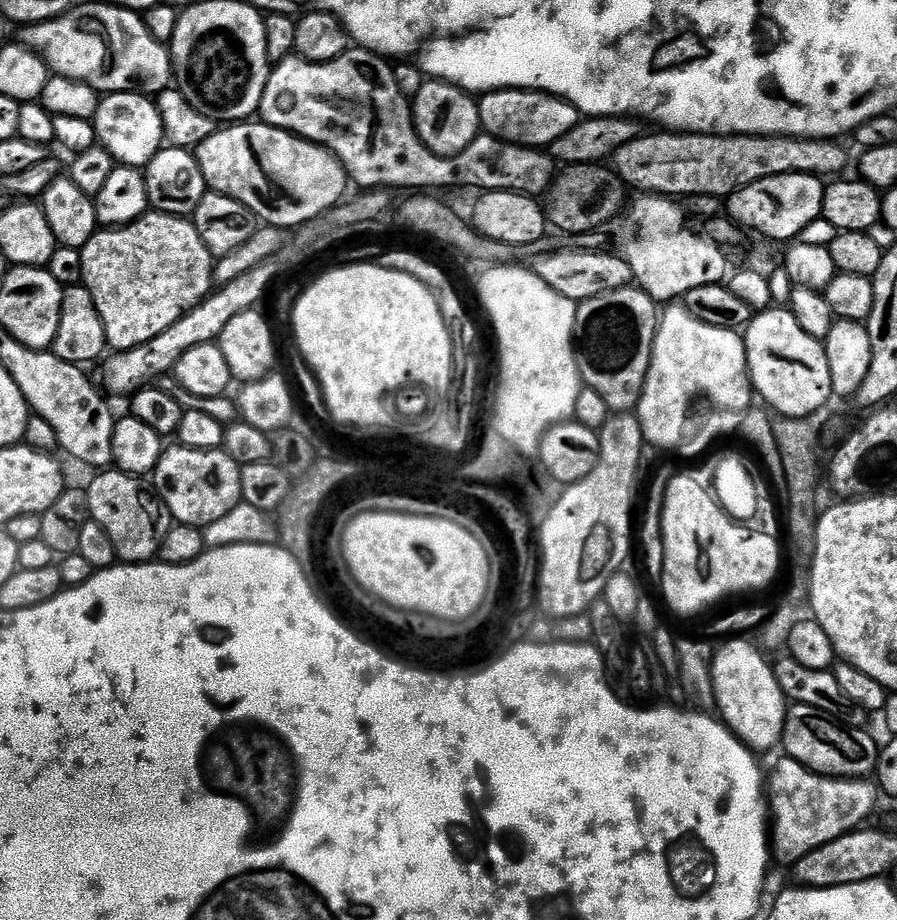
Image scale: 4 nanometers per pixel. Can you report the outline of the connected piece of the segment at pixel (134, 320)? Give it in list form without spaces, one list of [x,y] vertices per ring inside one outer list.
[[[149,210],[136,219],[133,224],[108,226],[103,230],[96,231],[90,238],[90,242],[86,242],[86,246],[79,251],[83,268],[83,286],[86,290],[90,290],[90,298],[94,298],[94,306],[98,306],[98,314],[102,314],[102,326],[106,330],[108,348],[116,352],[125,352],[131,348],[148,344],[150,338],[158,338],[158,334],[170,330],[170,326],[174,326],[174,322],[181,320],[190,309],[197,308],[214,291],[214,257],[212,251],[208,249],[206,242],[202,242],[200,231],[196,228],[195,223],[182,216],[171,216],[165,212]]]

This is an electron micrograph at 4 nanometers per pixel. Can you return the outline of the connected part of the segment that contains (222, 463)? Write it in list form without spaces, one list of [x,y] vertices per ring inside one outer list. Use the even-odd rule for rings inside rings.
[[[183,446],[175,447],[165,447],[163,454],[160,456],[160,461],[154,473],[154,491],[167,506],[168,513],[172,515],[175,523],[189,524],[202,530],[207,524],[218,522],[218,518],[222,518],[228,511],[234,510],[234,506],[241,504],[241,467],[234,462],[234,458],[230,458],[222,450],[211,452],[210,450],[194,450]]]

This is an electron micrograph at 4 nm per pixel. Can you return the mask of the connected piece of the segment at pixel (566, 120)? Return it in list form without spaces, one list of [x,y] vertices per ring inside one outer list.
[[[498,88],[494,92],[483,93],[478,103],[481,129],[506,144],[521,144],[523,148],[547,149],[558,142],[562,134],[570,134],[582,119],[582,113],[569,100],[526,88]]]

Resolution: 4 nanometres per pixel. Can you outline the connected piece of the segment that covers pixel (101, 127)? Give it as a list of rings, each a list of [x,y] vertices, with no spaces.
[[[113,92],[105,95],[97,106],[94,125],[99,147],[105,148],[113,160],[130,168],[143,169],[166,144],[156,101],[143,92]]]

